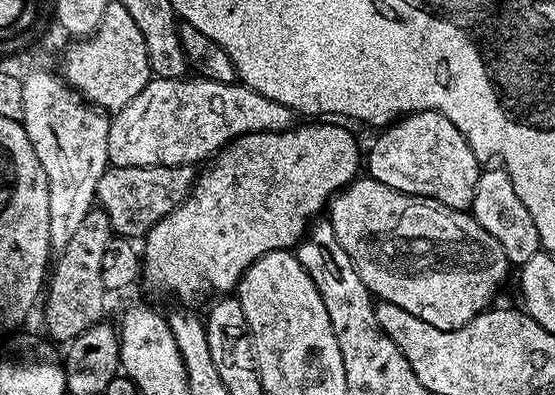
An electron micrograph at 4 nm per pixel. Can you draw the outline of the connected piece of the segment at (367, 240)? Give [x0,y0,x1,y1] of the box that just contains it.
[327,177,511,331]

